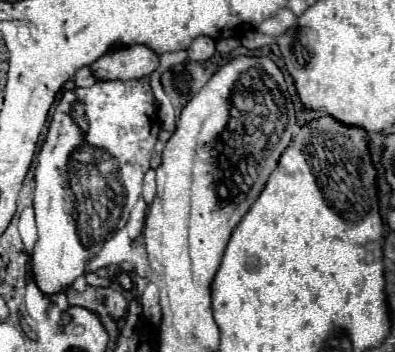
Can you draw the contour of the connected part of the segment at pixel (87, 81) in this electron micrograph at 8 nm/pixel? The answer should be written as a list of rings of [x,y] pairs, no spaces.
[[[88,67],[78,69],[78,73],[74,75],[74,83],[76,83],[78,87],[92,87],[92,85],[94,85],[94,77],[92,77],[90,69],[88,69]]]

